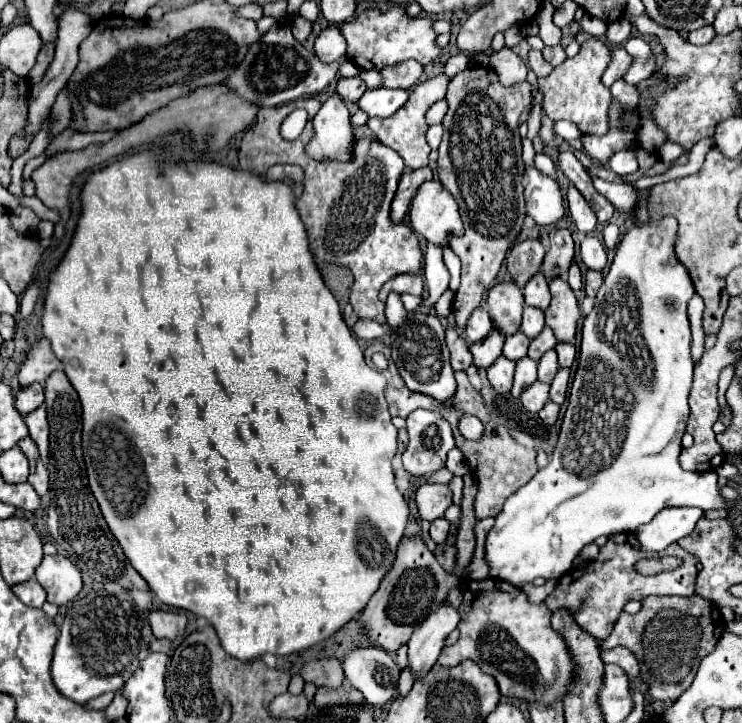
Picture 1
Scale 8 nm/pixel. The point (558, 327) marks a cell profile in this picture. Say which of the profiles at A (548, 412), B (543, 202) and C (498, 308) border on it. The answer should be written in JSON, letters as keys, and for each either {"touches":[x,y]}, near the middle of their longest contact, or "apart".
{"A":"apart","B":"apart","C":"apart"}

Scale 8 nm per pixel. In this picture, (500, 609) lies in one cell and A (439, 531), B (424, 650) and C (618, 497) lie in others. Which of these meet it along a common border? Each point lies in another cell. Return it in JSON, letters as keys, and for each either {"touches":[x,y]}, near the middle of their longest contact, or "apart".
{"A":"apart","B":{"touches":[459,616]},"C":{"touches":[503,581]}}

